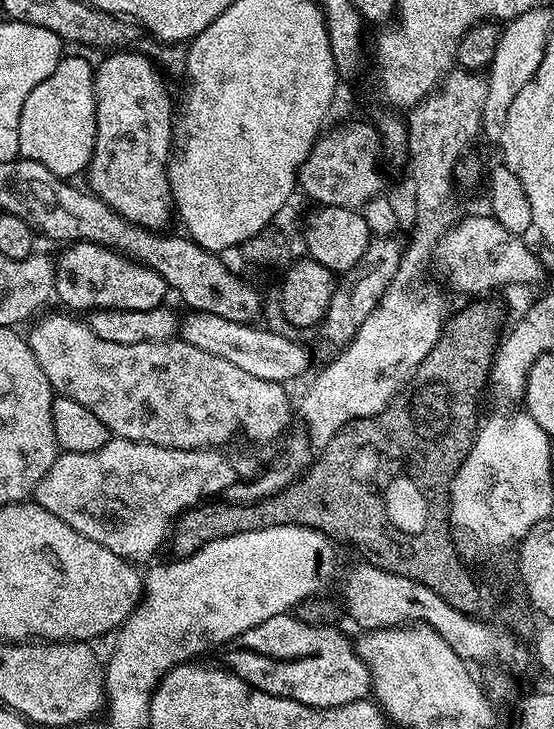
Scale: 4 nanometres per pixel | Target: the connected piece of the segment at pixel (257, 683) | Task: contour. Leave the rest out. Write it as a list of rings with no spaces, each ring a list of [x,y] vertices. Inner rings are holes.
[[[293,614],[268,618],[260,625],[246,630],[240,637],[241,643],[244,642],[248,649],[262,656],[255,656],[252,652],[236,652],[232,656],[231,667],[237,676],[258,690],[269,692],[271,696],[290,698],[311,708],[337,708],[350,702],[367,700],[372,690],[372,674],[356,652],[353,641],[347,640],[339,630],[336,626],[322,629],[308,626]]]

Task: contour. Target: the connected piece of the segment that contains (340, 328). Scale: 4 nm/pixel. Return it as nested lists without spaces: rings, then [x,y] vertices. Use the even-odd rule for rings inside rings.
[[[391,235],[376,236],[368,244],[366,254],[358,258],[358,262],[348,272],[343,273],[342,279],[336,285],[336,291],[330,298],[328,313],[322,321],[324,336],[332,344],[347,346],[356,336],[356,331],[370,318],[370,314],[378,306],[378,302],[386,294],[392,284],[394,274],[398,274],[402,244],[392,240]]]

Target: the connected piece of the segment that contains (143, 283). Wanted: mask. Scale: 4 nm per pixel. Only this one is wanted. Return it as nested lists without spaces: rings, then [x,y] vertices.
[[[76,242],[65,248],[68,249],[55,261],[54,295],[57,301],[60,299],[65,304],[65,309],[91,314],[97,308],[150,310],[165,303],[164,295],[170,292],[168,284],[147,264],[137,264],[135,260],[129,260],[111,248],[103,248],[101,244]]]

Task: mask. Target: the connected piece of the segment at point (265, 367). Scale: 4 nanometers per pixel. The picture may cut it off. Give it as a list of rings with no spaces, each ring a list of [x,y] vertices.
[[[216,312],[187,313],[189,316],[179,321],[178,336],[190,346],[198,346],[198,350],[206,350],[206,354],[214,354],[218,358],[226,358],[226,362],[234,362],[234,366],[246,370],[246,374],[254,374],[254,378],[269,380],[275,384],[287,385],[288,380],[300,376],[308,368],[308,352],[296,340],[283,336],[280,332],[271,332],[268,328],[255,328],[252,322],[239,324],[222,318]]]

